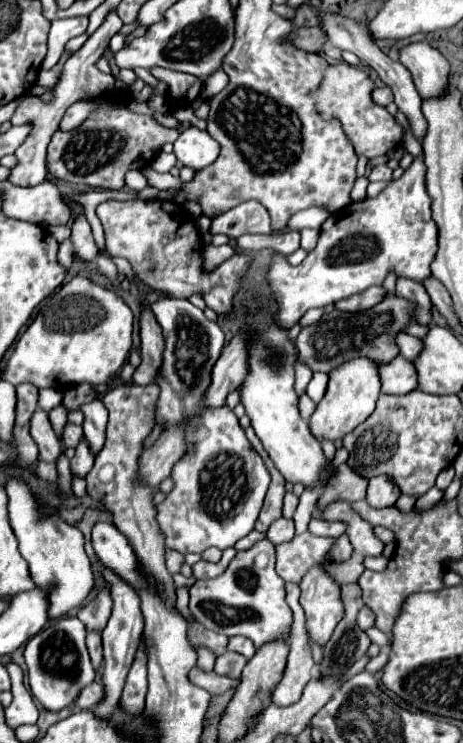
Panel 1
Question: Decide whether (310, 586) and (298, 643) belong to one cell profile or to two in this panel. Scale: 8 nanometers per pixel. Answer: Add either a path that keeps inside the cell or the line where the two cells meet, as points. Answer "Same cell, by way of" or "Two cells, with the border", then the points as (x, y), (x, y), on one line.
Two cells, with the border (298, 584), (298, 586), (300, 587), (299, 603), (301, 604), (303, 611), (305, 612), (306, 630), (308, 631), (309, 641), (311, 641)

